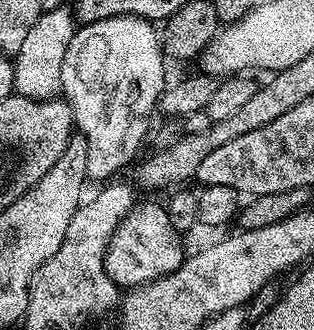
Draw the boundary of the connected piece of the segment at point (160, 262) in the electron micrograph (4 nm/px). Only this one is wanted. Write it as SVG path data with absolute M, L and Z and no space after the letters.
M138 203L113 232L105 251L105 269L118 289L138 288L152 280L163 278L179 270L187 258L182 233L171 226L171 218L164 207Z

